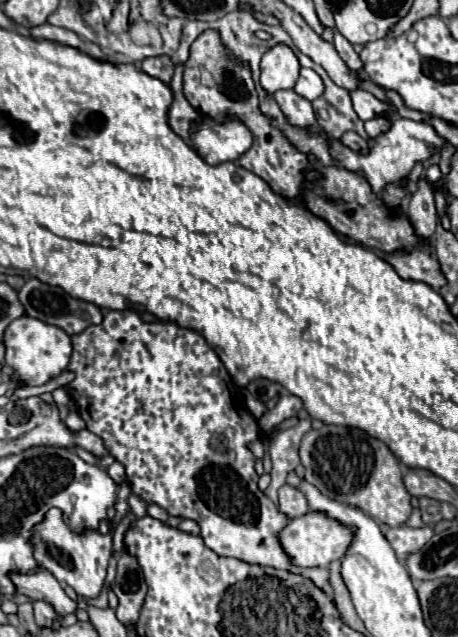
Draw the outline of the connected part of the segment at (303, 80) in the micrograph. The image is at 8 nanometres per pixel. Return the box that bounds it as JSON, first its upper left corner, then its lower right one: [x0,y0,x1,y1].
[295,68,325,102]

